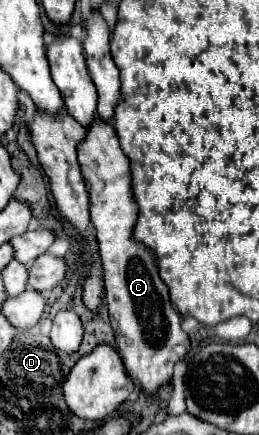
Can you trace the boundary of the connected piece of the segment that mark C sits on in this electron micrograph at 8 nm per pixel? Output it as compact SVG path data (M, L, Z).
M96 116L86 128L86 136L78 144L78 164L90 196L90 218L98 232L96 240L102 258L106 304L116 336L116 348L130 378L138 382L146 394L154 394L158 386L172 378L172 368L186 356L190 340L180 328L180 314L172 306L168 288L158 276L156 256L132 236L138 218L138 204L136 198L132 198L130 160L122 152L110 122Z

